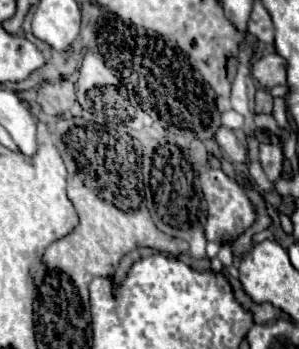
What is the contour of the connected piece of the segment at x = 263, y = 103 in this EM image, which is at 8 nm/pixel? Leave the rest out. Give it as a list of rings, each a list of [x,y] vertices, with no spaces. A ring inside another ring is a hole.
[[[259,90],[257,92],[257,106],[255,106],[255,112],[271,112],[271,106],[273,106],[273,98],[269,92],[265,90]]]

